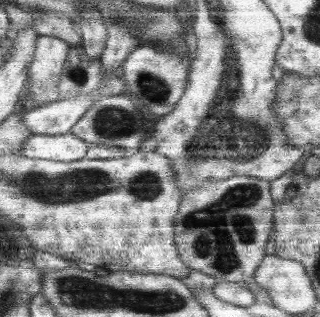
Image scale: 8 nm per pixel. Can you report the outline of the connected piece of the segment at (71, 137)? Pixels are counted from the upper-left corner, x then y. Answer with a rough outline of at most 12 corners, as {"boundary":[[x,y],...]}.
{"boundary":[[75,132],[36,133],[22,155],[71,162],[85,159],[90,142]]}

